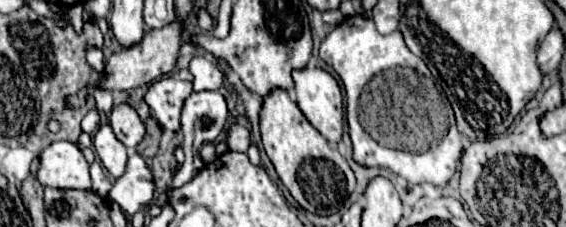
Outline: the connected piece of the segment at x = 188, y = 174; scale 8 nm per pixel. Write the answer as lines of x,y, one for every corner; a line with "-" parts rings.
199,91
199,93
191,93
183,105
183,113
181,113
181,133
183,133
183,149
185,149
185,161
179,169
179,173
175,175
171,187
179,187
185,185
187,181
191,181
195,177
195,173
203,167
203,161
197,157
199,147
203,143
209,143
213,139
217,139
217,135
223,131
227,123
227,101
219,91

